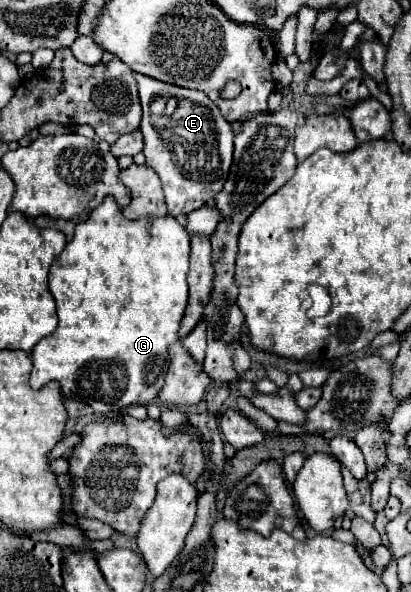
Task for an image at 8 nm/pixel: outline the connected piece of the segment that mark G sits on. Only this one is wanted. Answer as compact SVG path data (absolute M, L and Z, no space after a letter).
M106 198L96 210L90 212L88 220L78 222L74 230L74 238L64 246L64 250L58 254L54 264L50 266L50 292L56 302L56 312L58 312L58 328L54 334L46 336L40 340L30 358L32 358L32 374L30 374L30 386L40 390L40 386L46 386L50 380L60 382L62 396L64 398L78 398L84 400L92 406L96 414L110 414L110 412L120 412L124 406L130 404L148 404L152 402L158 392L164 386L164 378L168 372L168 346L172 342L178 342L178 328L180 320L184 316L186 304L188 304L188 284L186 284L186 274L188 274L188 254L190 254L190 236L188 232L172 218L142 218L142 220L126 220L120 206L116 204L114 198Z

